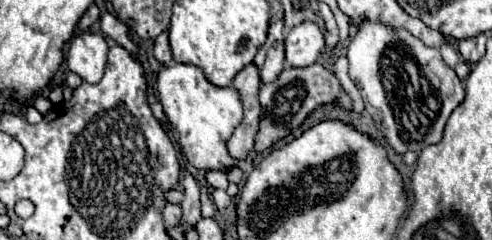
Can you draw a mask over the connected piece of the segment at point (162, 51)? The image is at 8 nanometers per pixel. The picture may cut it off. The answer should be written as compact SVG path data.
M161 32L161 34L155 38L155 52L153 52L153 54L155 54L155 58L157 58L161 64L165 64L165 66L173 64L173 56L171 56L167 32Z

